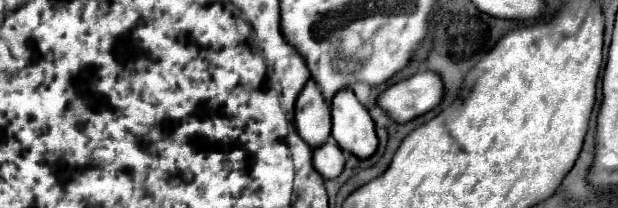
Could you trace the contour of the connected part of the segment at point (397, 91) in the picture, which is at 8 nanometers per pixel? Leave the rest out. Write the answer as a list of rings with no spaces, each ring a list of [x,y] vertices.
[[[416,73],[400,83],[390,85],[376,99],[376,105],[396,123],[412,121],[434,109],[444,95],[444,85],[436,73]]]

